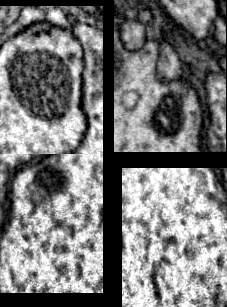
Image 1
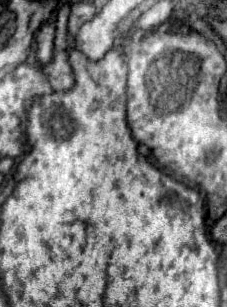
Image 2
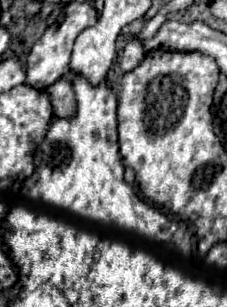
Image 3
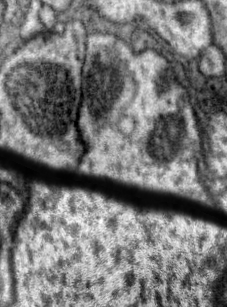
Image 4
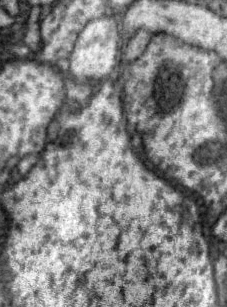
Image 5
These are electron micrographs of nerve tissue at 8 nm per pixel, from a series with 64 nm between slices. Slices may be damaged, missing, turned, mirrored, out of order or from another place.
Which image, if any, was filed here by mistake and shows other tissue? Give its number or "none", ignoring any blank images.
none

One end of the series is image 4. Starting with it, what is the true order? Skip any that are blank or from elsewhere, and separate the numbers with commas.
4, 1, 2, 3, 5

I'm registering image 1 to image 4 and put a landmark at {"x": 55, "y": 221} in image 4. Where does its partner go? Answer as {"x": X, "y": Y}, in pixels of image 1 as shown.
{"x": 36, "y": 232}

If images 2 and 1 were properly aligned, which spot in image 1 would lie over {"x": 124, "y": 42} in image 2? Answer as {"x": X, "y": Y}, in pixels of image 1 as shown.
{"x": 91, "y": 47}

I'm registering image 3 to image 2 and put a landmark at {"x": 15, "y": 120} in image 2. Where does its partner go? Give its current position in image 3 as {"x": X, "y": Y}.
{"x": 8, "y": 141}

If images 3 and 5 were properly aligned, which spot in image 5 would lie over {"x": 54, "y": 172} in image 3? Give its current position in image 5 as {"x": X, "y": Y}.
{"x": 61, "y": 149}

